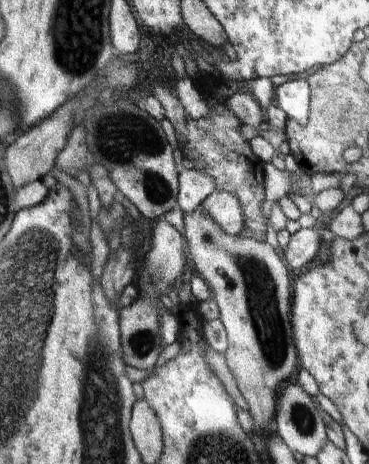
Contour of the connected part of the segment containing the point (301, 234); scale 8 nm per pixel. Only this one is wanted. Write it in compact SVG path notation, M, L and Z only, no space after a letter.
M301 228L298 232L291 234L288 246L280 253L292 274L296 274L308 262L314 260L320 250L320 242L322 240L317 228Z

